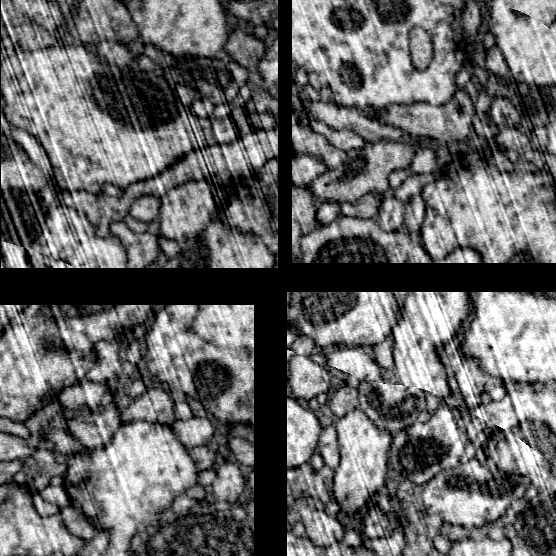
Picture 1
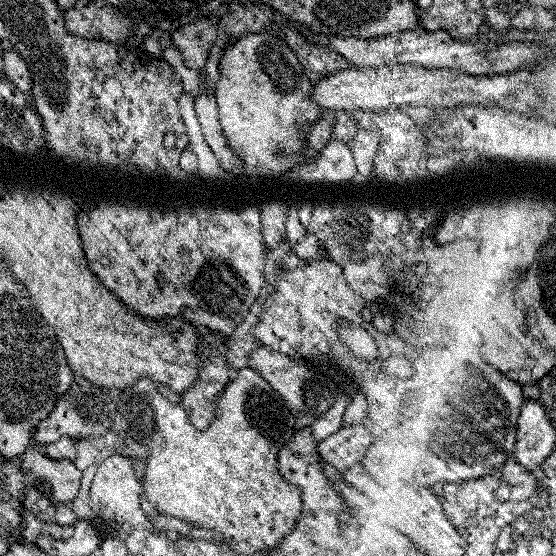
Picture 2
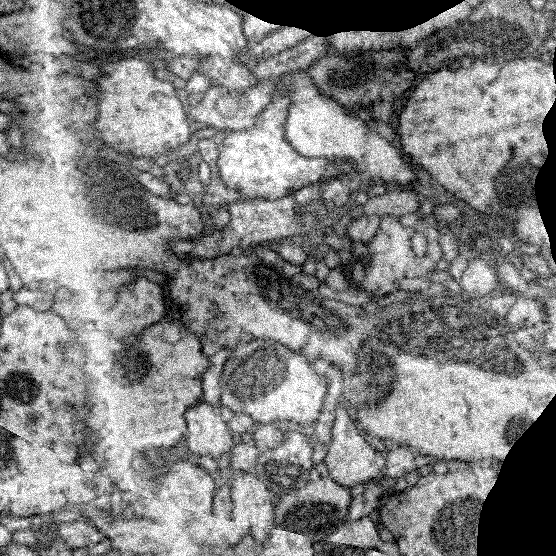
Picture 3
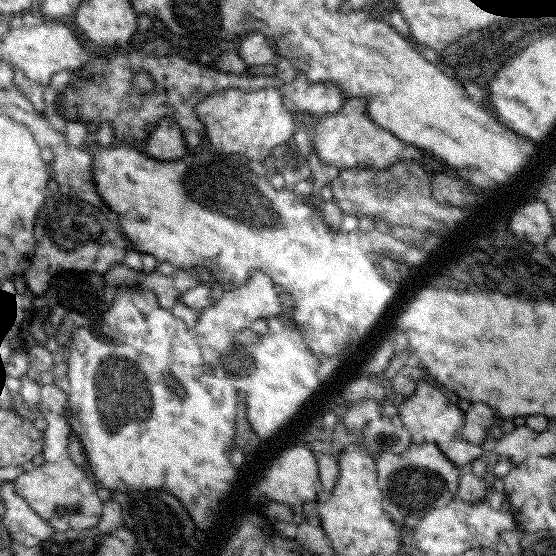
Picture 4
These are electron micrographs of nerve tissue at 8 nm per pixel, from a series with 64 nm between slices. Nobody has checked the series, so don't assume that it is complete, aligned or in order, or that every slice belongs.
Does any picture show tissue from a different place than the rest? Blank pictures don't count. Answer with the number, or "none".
2

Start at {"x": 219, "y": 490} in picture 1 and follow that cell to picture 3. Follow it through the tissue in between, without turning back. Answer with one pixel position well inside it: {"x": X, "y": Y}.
{"x": 479, "y": 279}

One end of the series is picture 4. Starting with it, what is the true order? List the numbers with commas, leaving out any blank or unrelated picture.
4, 3, 1

